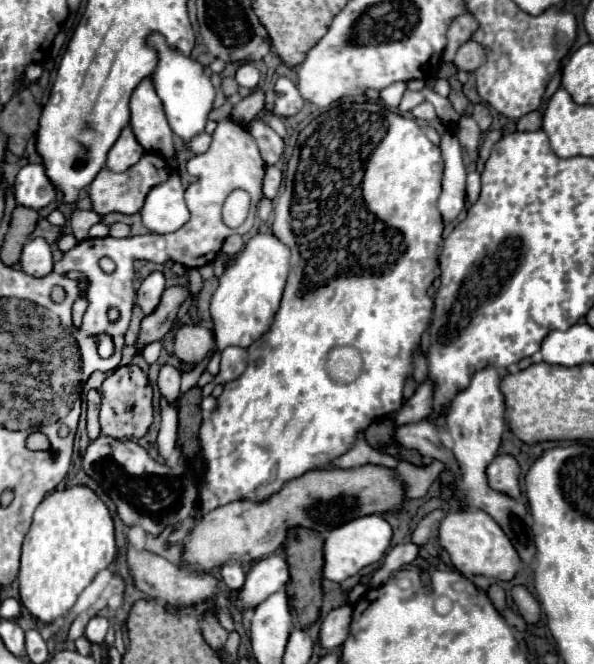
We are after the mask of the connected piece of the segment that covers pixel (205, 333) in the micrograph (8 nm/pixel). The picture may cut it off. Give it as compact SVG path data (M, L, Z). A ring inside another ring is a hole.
M183 323L175 333L175 355L185 363L199 363L213 345L213 333L201 325Z

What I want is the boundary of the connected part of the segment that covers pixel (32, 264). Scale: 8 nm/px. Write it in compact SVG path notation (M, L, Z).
M33 239L23 247L21 269L31 277L47 277L53 271L51 247L45 239Z

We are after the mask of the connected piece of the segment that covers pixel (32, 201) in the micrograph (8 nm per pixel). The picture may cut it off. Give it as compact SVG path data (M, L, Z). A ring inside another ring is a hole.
M29 163L21 167L15 179L15 199L19 205L31 207L31 209L43 209L55 199L55 195L57 195L57 189L47 177L45 165Z

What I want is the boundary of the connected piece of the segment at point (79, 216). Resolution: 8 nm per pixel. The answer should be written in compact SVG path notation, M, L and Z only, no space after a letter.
M73 209L71 211L71 219L69 219L69 225L71 225L71 231L75 233L77 241L83 241L87 239L87 233L89 229L101 221L101 215L95 213L95 211L83 211L83 209Z

